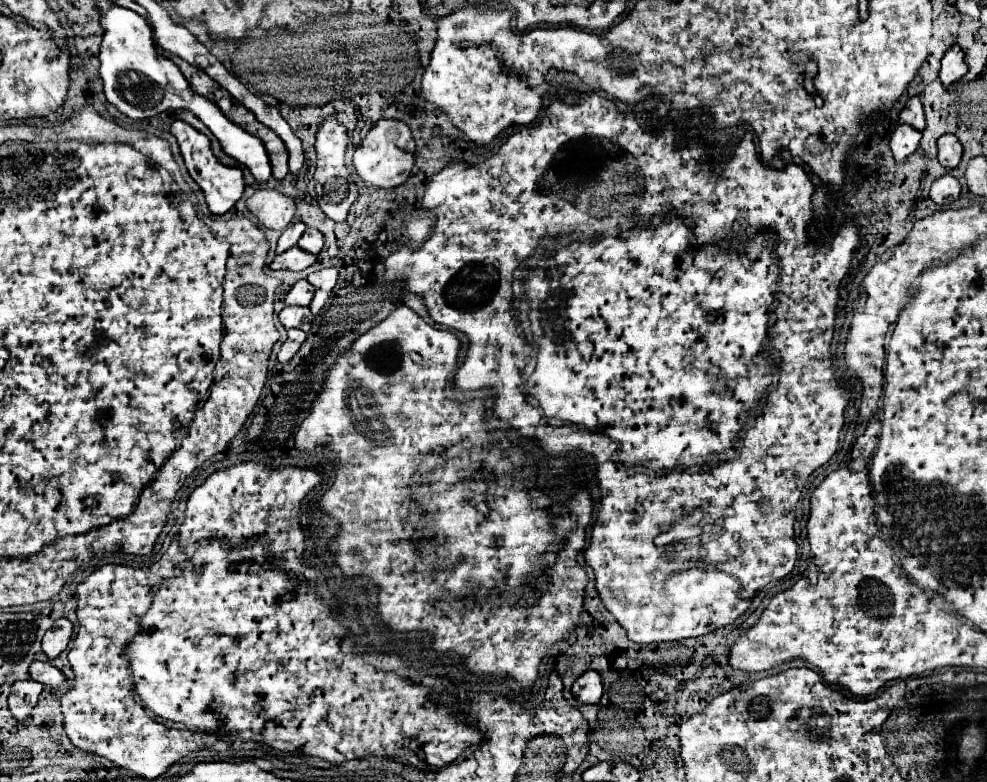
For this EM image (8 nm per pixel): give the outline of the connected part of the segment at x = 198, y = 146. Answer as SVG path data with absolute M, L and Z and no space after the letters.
M174 121L174 123L172 123L172 135L174 135L178 141L190 177L202 187L210 211L212 211L214 215L224 215L226 211L230 211L230 209L236 205L236 201L242 197L244 187L246 187L242 171L236 169L236 167L226 167L226 165L222 165L222 163L214 157L214 153L212 153L212 149L210 149L210 139L208 139L204 133L200 133L200 131L196 131L194 127L190 127L188 123L184 123L184 121Z

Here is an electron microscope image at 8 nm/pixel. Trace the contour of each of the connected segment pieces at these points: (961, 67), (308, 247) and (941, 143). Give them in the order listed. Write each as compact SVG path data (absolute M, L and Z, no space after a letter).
M952 45L946 55L942 57L942 71L940 79L944 87L950 87L954 81L958 81L962 75L966 75L966 61L964 61L964 51L960 45Z
M306 229L306 233L298 241L298 247L312 255L318 255L322 251L322 245L324 245L324 235L318 229Z
M942 135L938 139L938 161L946 169L954 169L962 159L962 145L956 135Z

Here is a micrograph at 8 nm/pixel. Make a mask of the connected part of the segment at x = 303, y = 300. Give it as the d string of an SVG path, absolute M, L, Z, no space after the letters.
M302 279L288 291L286 305L310 305L312 295L314 295L314 287L306 279Z

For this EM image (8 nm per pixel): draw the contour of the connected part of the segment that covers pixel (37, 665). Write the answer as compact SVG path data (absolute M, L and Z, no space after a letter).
M34 661L30 665L30 677L48 687L58 687L66 681L64 673L58 667L54 667L50 661Z

